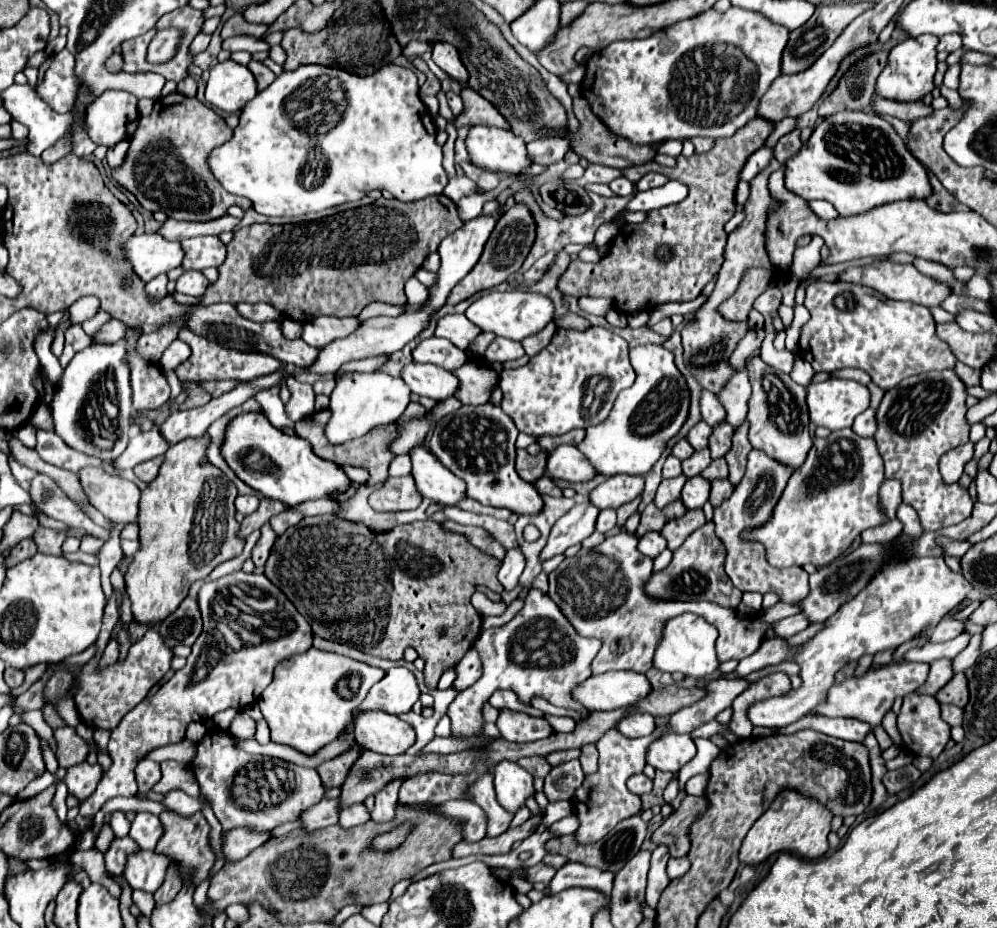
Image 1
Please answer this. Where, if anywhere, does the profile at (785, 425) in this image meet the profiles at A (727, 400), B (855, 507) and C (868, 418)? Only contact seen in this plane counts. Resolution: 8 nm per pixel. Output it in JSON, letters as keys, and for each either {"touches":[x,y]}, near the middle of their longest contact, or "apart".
{"A":{"touches":[749,395]},"B":{"touches":[806,456]},"C":"apart"}

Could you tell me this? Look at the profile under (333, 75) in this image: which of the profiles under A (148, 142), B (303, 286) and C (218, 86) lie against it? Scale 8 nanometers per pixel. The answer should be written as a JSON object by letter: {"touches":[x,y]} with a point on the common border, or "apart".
{"A":{"touches":[218,180]},"B":{"touches":[417,200]},"C":{"touches":[249,101]}}

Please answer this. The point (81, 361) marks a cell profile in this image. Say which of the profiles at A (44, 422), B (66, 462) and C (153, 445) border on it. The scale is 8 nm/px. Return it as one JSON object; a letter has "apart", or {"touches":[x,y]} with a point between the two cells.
{"A":{"touches":[51,416]},"B":{"touches":[77,450]},"C":{"touches":[125,449]}}

